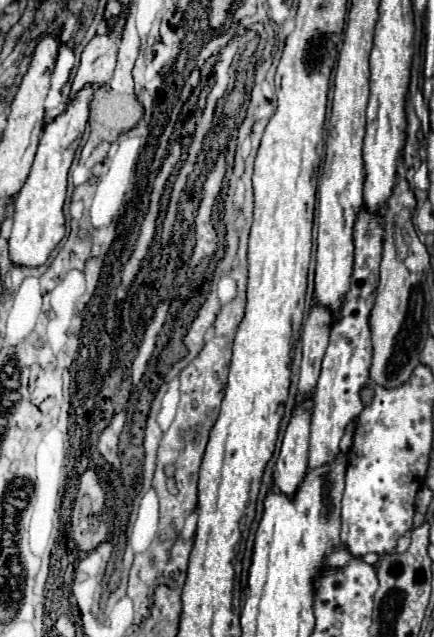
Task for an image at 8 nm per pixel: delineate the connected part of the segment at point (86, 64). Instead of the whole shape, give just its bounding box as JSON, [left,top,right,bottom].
[70,20,124,96]

